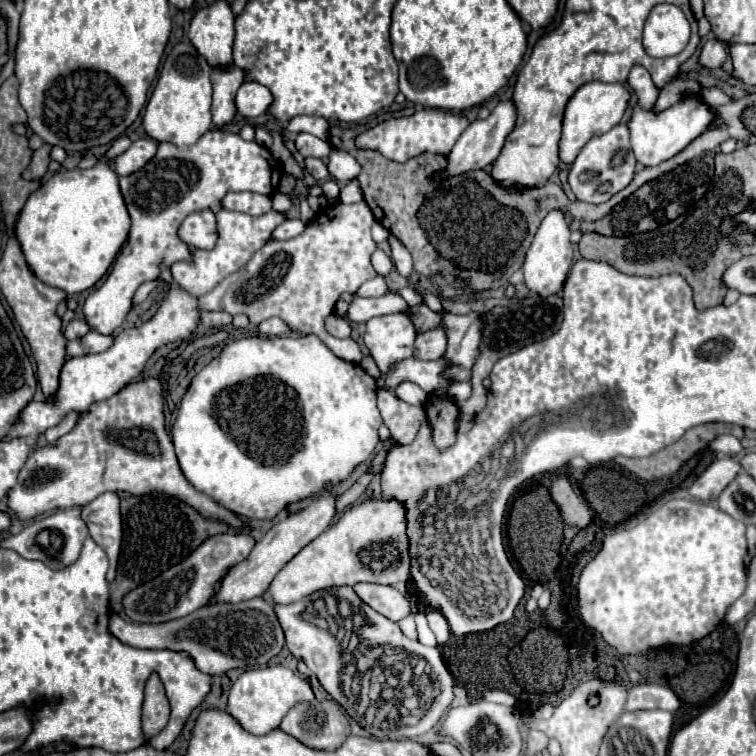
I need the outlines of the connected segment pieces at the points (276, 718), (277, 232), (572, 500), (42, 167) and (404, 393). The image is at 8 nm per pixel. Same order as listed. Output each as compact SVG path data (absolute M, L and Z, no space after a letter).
M271 666L271 668L259 668L259 670L247 670L241 674L231 690L229 690L229 704L227 712L251 734L269 734L271 730L279 728L283 716L299 702L311 702L313 690L307 680L299 678L295 672L283 666Z
M285 220L271 232L271 240L289 240L293 236L299 236L303 228L305 228L303 220Z
M555 476L549 486L549 492L561 510L565 526L585 528L591 524L591 508L581 495L573 492L565 476Z
M43 144L39 150L33 152L33 158L31 158L31 166L23 172L23 178L27 180L37 180L45 174L47 170L47 164L49 164L49 150L51 146L49 144Z
M410 381L401 383L395 389L395 394L401 400L416 406L422 406L428 399L427 393L424 392L417 384Z

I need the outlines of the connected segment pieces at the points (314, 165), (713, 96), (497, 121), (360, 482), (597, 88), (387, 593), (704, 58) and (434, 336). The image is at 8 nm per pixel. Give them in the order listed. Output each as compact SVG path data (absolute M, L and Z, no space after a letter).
M305 158L305 168L307 172L315 178L315 180L327 180L329 178L329 170L327 164L319 158Z
M703 88L703 100L709 106L721 106L721 104L727 104L729 102L729 98L721 90L717 90L717 88L711 88L711 90L705 90Z
M501 102L495 106L495 110L491 112L489 118L485 120L475 120L471 122L465 132L459 136L457 144L453 146L453 150L449 152L447 156L447 166L445 170L441 170L437 174L439 180L447 180L451 176L459 176L459 174L465 174L465 172L473 172L473 170L483 170L487 168L491 162L495 162L495 158L499 156L499 150L503 148L503 142L505 142L505 136L513 130L513 124L515 124L515 108L513 108L513 102Z
M367 470L367 472L363 472L343 494L339 494L339 498L337 498L337 502L335 502L335 508L337 508L337 512L343 512L345 508L349 508L363 492L365 492L365 488L369 486L369 482L371 482L371 478L373 478L373 474Z
M589 82L581 86L573 98L569 100L565 108L565 118L563 118L563 134L559 142L559 158L565 164L571 164L577 156L577 152L593 138L609 132L613 126L617 126L629 106L631 92L623 84L605 84L605 82Z
M355 584L355 594L373 610L387 616L393 622L399 622L401 618L411 614L411 600L409 596L401 594L393 586L383 584Z
M707 40L703 44L701 56L699 56L699 64L703 68L707 68L707 70L721 68L725 60L727 60L727 50L725 50L725 44L721 40Z
M433 330L417 336L415 342L415 358L421 360L435 360L445 354L445 332Z

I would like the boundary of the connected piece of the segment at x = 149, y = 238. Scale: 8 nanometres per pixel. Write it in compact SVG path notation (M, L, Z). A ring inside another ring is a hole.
M209 130L189 148L177 148L165 142L159 144L153 160L141 170L119 178L121 194L131 216L131 230L111 274L83 304L83 314L91 328L101 334L113 334L131 310L133 296L143 282L155 280L161 274L161 268L193 260L191 246L179 236L179 226L189 214L201 210L219 212L223 208L221 202L229 192L247 190L273 196L281 176L281 164L265 146L247 142L239 134L227 130Z

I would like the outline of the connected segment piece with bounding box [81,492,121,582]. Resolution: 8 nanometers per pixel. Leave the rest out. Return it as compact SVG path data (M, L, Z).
M105 492L97 496L93 502L85 504L81 510L81 518L89 528L89 536L107 552L109 556L109 572L107 580L113 582L119 546L121 546L121 514L119 514L119 496L115 492Z

